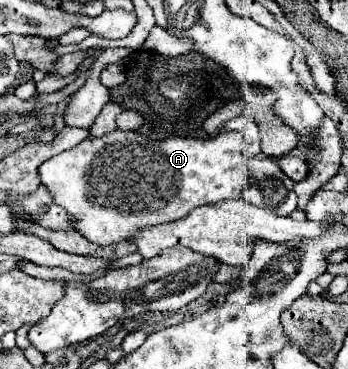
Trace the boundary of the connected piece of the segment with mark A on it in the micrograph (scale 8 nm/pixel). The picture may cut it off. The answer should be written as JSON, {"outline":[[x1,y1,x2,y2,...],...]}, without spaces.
{"outline":[[115,129,103,137,89,137,73,149,47,159,39,167,39,179,53,201,67,211,77,233,95,245,117,245,131,241,139,229,177,221,195,207,239,199,243,187,247,187,247,159,241,153,241,141,243,133,239,131,225,131,209,139,167,137,153,141,137,131]]}

